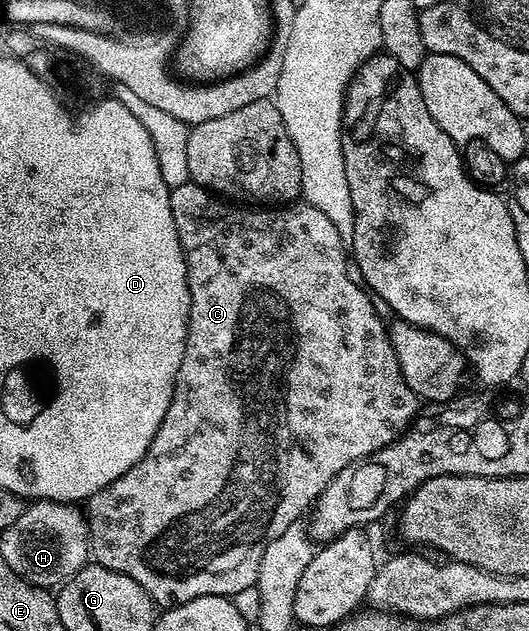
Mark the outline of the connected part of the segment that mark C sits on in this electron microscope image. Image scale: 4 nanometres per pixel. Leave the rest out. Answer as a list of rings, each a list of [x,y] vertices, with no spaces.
[[[188,182],[171,189],[169,210],[173,210],[173,226],[177,226],[177,238],[181,242],[181,250],[187,263],[187,285],[191,295],[185,354],[181,358],[181,366],[177,370],[173,398],[169,402],[169,410],[165,410],[165,418],[161,418],[161,426],[157,426],[157,434],[153,434],[153,442],[149,442],[149,450],[145,450],[145,454],[134,466],[129,470],[125,470],[125,474],[121,474],[121,478],[109,482],[109,486],[97,490],[97,494],[93,494],[85,502],[87,537],[91,547],[89,553],[90,559],[94,563],[100,564],[102,568],[117,570],[121,574],[133,578],[133,582],[137,582],[137,586],[141,586],[141,590],[145,590],[145,594],[149,594],[151,603],[163,610],[175,608],[179,604],[189,602],[193,598],[205,598],[206,596],[234,598],[240,594],[241,590],[254,588],[257,582],[257,570],[261,566],[261,554],[265,554],[265,546],[269,546],[269,542],[273,542],[273,538],[285,534],[285,530],[289,530],[289,526],[300,519],[299,515],[303,511],[306,513],[314,505],[320,494],[323,493],[323,487],[337,474],[341,474],[341,470],[345,470],[347,464],[351,464],[355,460],[364,460],[366,456],[372,456],[374,452],[389,446],[396,438],[402,436],[411,427],[412,420],[415,419],[421,408],[415,391],[409,387],[401,374],[399,363],[397,362],[397,354],[391,345],[388,325],[386,323],[383,325],[383,320],[379,317],[378,310],[375,309],[376,301],[372,299],[368,289],[352,273],[352,277],[347,273],[347,264],[349,268],[348,249],[341,242],[341,234],[337,234],[333,222],[329,222],[329,217],[321,214],[321,210],[317,210],[317,206],[306,202],[292,202],[282,206],[236,206],[234,203],[208,192],[201,185]]]

